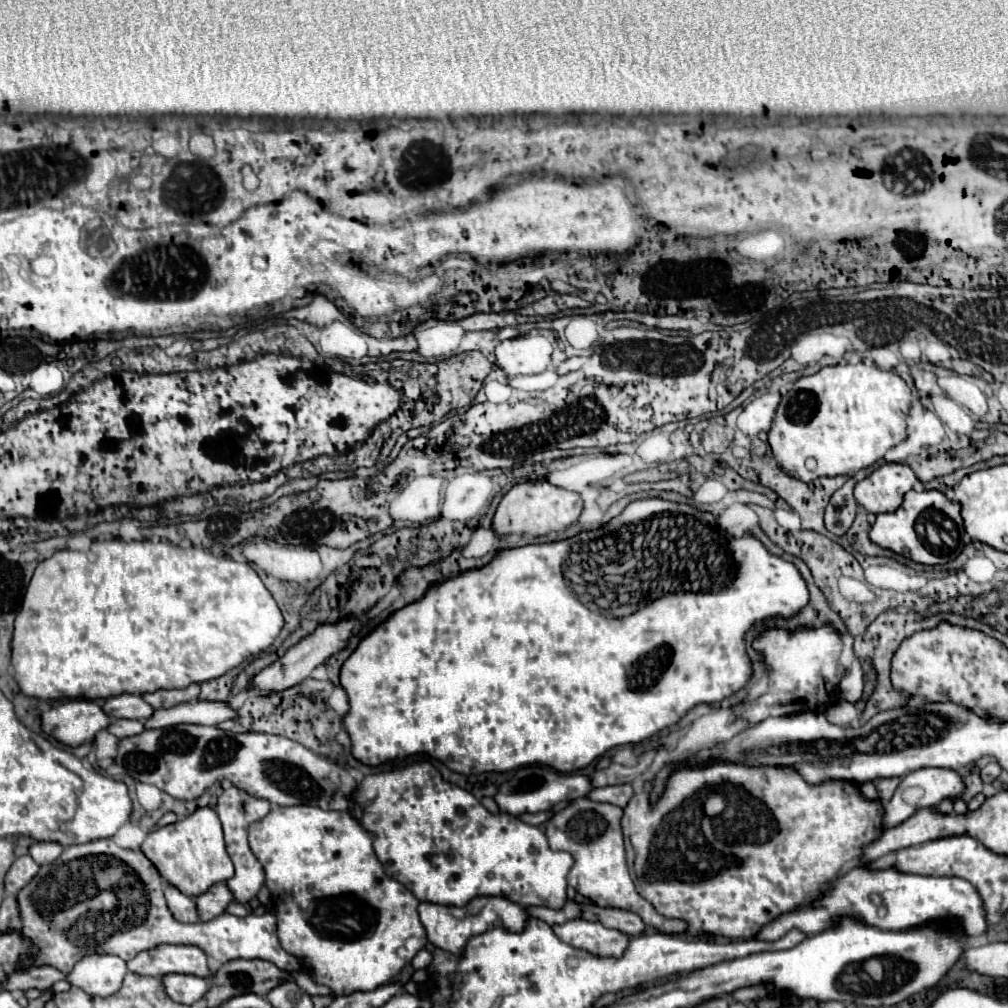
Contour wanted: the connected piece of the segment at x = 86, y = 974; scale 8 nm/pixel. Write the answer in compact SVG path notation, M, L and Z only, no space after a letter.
M117 955L83 957L67 975L67 981L91 995L109 997L121 989L127 965Z

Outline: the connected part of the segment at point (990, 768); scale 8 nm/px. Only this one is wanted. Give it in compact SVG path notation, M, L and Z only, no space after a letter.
M989 761L981 769L981 779L983 779L983 783L991 783L991 781L995 781L999 777L999 773L1001 773L999 763L997 761Z

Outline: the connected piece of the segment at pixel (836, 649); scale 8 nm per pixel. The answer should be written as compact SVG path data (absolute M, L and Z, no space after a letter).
M831 623L819 627L797 627L793 631L771 627L755 637L753 649L765 663L769 689L757 697L757 701L745 701L737 707L737 717L745 721L747 727L755 727L767 717L825 711L845 675L845 667L841 663L843 639Z

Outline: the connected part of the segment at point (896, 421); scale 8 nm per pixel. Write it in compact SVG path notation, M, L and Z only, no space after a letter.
M867 363L823 367L815 375L797 379L793 387L781 397L767 441L775 461L779 461L779 467L799 481L849 475L853 471L871 467L883 459L891 447L899 445L907 437L905 419L909 417L910 409L911 389L897 373L881 371Z

